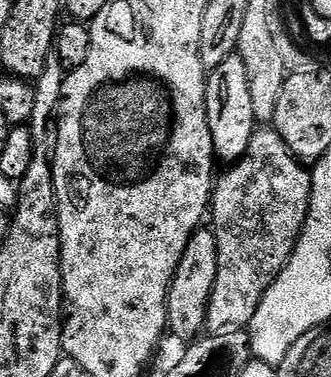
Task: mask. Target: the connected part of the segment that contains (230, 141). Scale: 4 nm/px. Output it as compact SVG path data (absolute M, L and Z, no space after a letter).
M238 54L226 58L226 62L222 62L222 66L207 73L204 109L210 126L210 138L215 159L217 161L225 160L225 165L228 166L235 164L248 153L250 142L258 131L253 99L250 98L250 82L247 80L246 64Z

